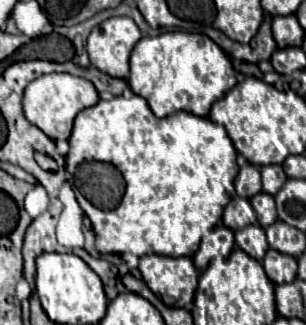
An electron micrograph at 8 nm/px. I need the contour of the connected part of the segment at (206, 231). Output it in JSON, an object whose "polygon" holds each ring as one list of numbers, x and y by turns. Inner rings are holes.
{"polygon":[[114,96,112,100,100,100,98,104,84,108,74,120,66,170,74,174,76,166,86,160,114,164,126,180,126,192,120,206,114,210,84,210,84,200,88,200,80,191,74,191,84,214,92,222,92,228,96,232,96,248,100,254,132,252,136,256,144,256,156,252,164,256,190,256,195,252,193,262,198,270,200,284,202,270,206,270,208,264,218,258,228,258,234,250,234,233,223,224,222,215,228,198,234,194,234,176,238,162,236,148,222,124,214,124,210,118,194,116,190,112,176,112,172,116,158,118,152,114,142,96]]}

